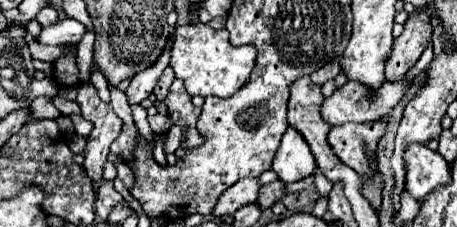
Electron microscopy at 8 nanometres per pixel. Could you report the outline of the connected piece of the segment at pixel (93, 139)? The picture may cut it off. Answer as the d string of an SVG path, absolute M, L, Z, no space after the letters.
M83 82L77 90L75 102L81 108L81 116L93 122L93 132L87 138L83 170L93 182L101 182L103 164L107 162L109 146L121 132L121 118L113 112L111 104L105 104L91 82Z

